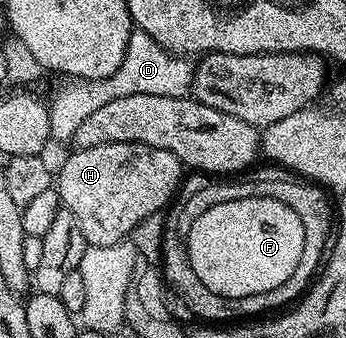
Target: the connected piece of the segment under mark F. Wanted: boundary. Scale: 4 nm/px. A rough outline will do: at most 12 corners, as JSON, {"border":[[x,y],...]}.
{"border":[[288,203],[217,204],[185,233],[208,291],[260,295],[304,255]]}

